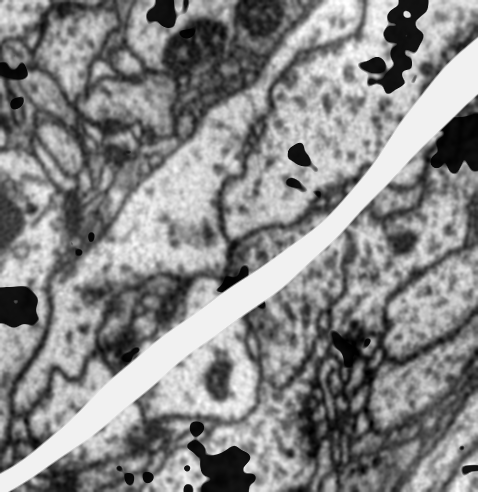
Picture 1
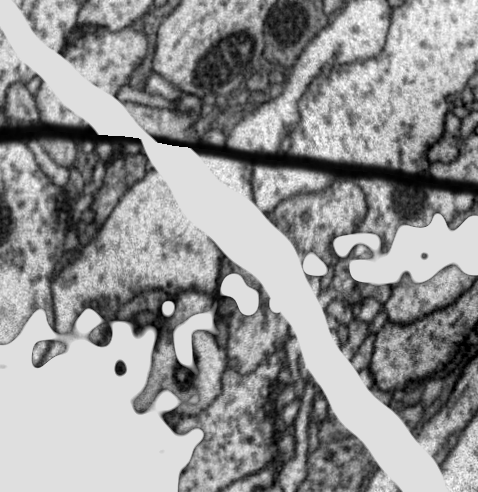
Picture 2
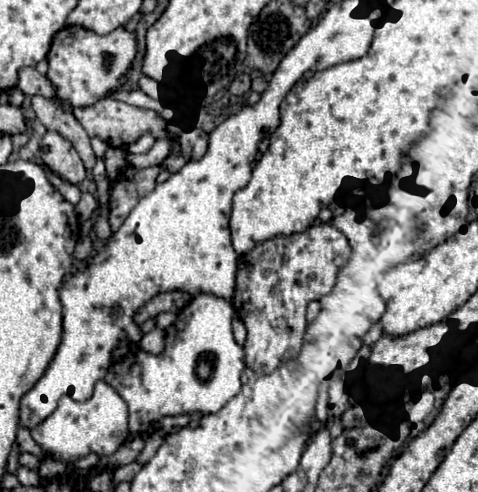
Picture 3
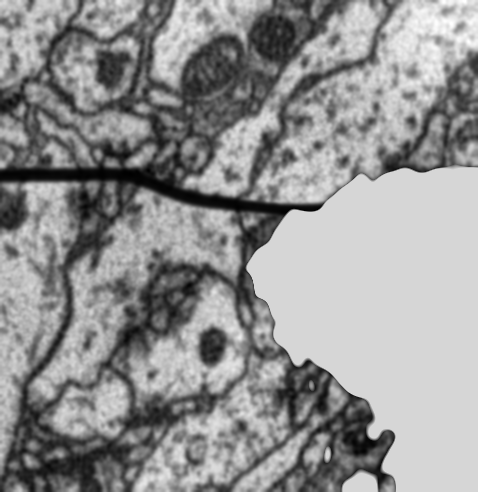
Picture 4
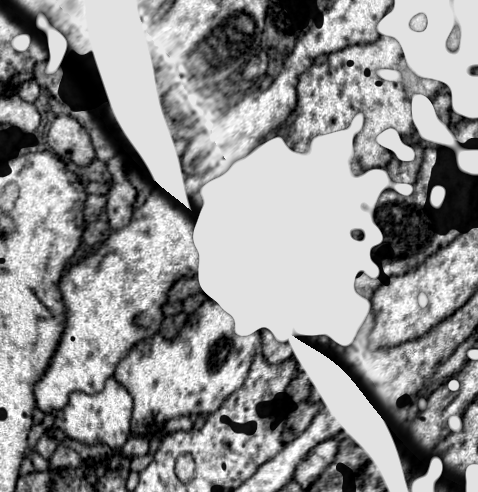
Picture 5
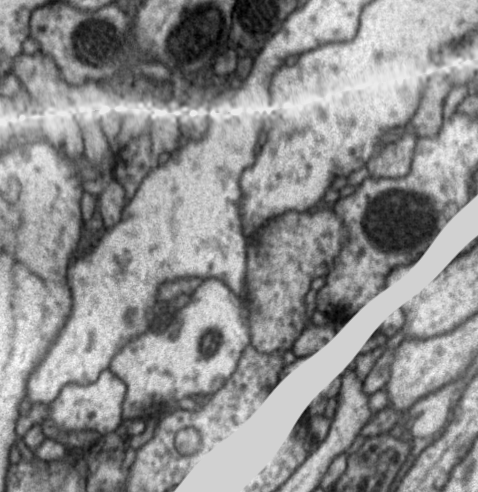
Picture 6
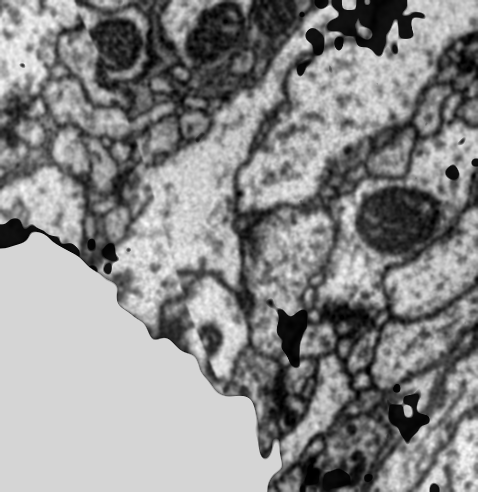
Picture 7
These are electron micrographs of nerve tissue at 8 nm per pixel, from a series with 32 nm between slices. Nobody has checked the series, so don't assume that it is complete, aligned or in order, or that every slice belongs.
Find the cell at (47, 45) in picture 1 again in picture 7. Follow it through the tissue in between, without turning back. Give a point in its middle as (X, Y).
(115, 46)

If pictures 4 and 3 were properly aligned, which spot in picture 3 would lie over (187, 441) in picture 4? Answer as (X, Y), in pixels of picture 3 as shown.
(182, 458)

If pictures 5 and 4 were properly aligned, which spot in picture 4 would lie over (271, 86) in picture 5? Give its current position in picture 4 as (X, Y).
(258, 110)

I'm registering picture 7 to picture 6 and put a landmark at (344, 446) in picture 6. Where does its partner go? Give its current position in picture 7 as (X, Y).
(322, 426)

